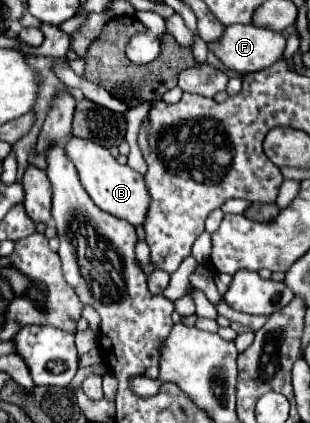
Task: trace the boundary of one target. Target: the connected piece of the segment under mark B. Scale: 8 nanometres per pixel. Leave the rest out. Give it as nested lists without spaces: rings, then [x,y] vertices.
[[[71,136],[71,140],[65,144],[65,150],[67,150],[67,156],[73,160],[73,164],[75,164],[77,172],[79,172],[81,184],[85,186],[87,194],[93,198],[93,202],[101,210],[105,210],[105,212],[109,212],[109,214],[113,214],[117,218],[123,218],[123,220],[131,222],[133,226],[143,226],[149,204],[151,204],[143,174],[135,172],[129,166],[119,164],[111,156],[109,150],[105,150],[103,146],[99,146],[95,142],[87,142],[87,140]]]

